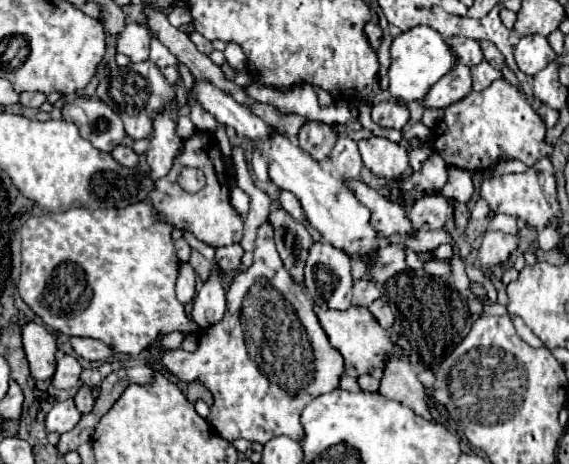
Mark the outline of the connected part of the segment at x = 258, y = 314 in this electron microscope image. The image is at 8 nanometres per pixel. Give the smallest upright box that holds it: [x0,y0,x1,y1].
[161,221,345,445]

